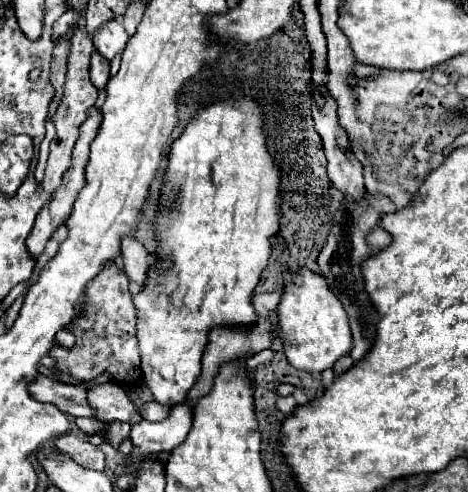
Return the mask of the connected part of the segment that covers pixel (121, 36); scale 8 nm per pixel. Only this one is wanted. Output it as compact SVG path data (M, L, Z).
M111 21L111 23L103 25L93 39L95 49L109 61L113 61L117 55L121 55L125 51L127 41L129 41L129 33L125 31L121 21Z

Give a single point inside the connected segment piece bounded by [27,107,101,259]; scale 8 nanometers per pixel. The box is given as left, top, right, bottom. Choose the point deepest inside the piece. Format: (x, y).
(54, 214)

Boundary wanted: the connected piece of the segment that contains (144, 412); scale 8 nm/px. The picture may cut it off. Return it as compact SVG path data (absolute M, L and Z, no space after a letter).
M155 401L143 403L139 406L139 410L143 419L150 422L160 422L169 414L168 407L162 406Z

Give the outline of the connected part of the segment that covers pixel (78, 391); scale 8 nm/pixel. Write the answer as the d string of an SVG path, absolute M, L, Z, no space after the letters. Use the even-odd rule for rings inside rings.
M39 375L29 391L37 401L55 403L67 415L95 419L95 409L91 409L87 403L87 387L85 385L67 385L67 383L53 381L45 375Z

